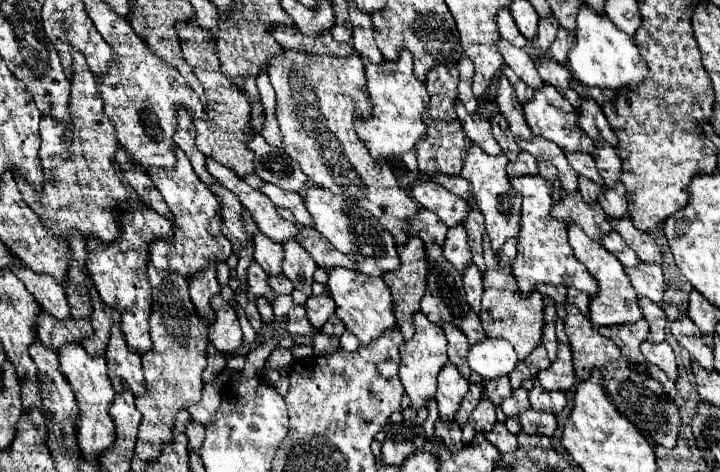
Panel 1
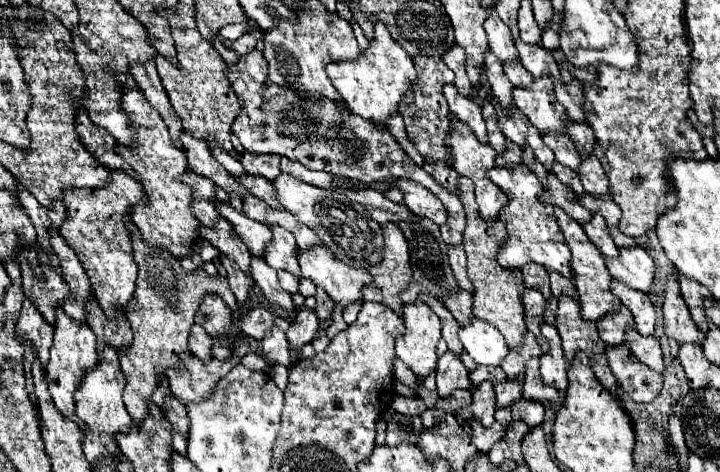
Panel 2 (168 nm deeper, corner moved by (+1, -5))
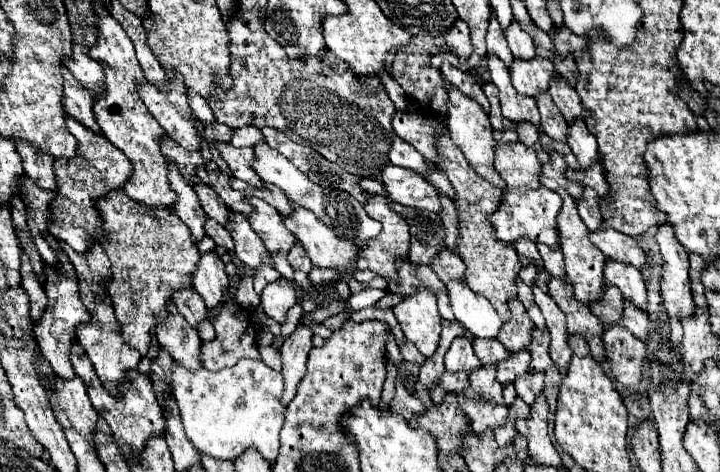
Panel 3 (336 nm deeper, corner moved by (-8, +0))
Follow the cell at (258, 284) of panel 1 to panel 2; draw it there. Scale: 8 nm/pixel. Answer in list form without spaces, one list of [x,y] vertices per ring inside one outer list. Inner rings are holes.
[[[225,218],[217,222],[215,230],[205,230],[205,240],[211,242],[221,254],[231,258],[243,270],[245,276],[251,276],[251,254],[241,242],[241,238],[231,232],[231,226]]]

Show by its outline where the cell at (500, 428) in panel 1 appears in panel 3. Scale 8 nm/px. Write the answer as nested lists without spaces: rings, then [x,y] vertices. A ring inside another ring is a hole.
[[[456,395],[458,397],[458,407],[466,413],[472,431],[482,433],[488,427],[498,427],[502,425],[502,421],[506,421],[508,415],[508,407],[506,405],[496,405],[492,401],[482,401],[482,399],[468,399],[464,395]]]

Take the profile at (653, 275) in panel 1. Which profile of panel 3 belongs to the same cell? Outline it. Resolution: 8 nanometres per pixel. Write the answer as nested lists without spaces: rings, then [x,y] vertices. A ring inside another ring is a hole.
[[[602,223],[596,231],[592,231],[590,241],[604,253],[604,257],[630,263],[638,269],[646,267],[646,253],[640,249],[636,239],[612,229],[608,223]]]

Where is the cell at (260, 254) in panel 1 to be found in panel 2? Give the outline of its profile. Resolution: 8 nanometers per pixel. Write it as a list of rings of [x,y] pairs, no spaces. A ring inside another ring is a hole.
[[[219,202],[219,212],[221,212],[223,218],[233,222],[237,236],[243,240],[243,244],[249,248],[249,252],[259,256],[259,258],[265,258],[265,250],[271,242],[271,230],[267,230],[265,224],[261,224],[257,220],[251,220],[245,214],[237,212],[229,204]]]

